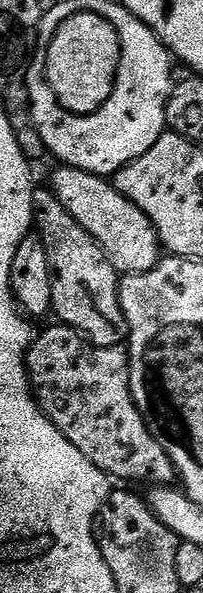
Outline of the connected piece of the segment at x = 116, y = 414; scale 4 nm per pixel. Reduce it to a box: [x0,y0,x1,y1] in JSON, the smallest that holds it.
[25,324,178,487]

